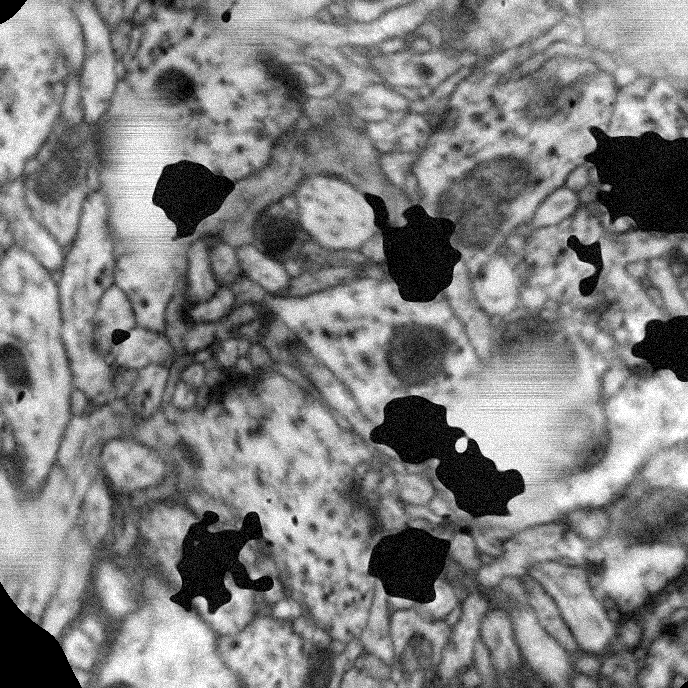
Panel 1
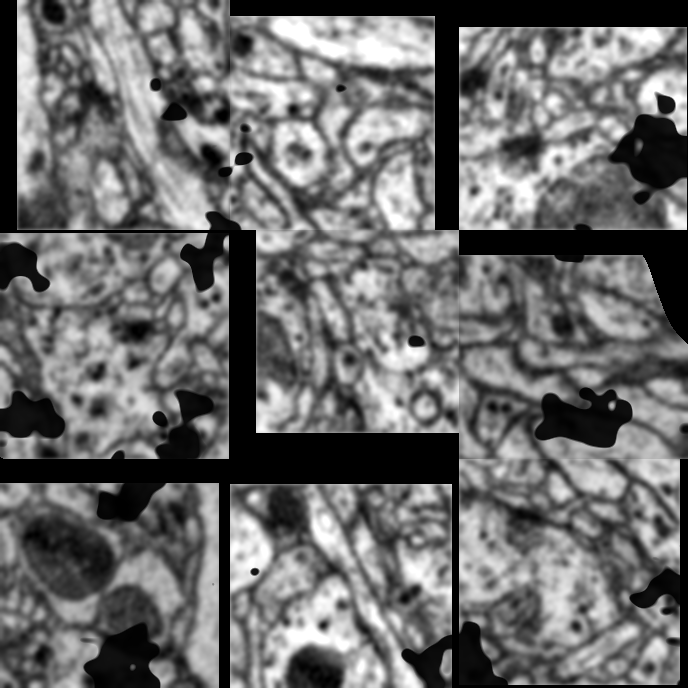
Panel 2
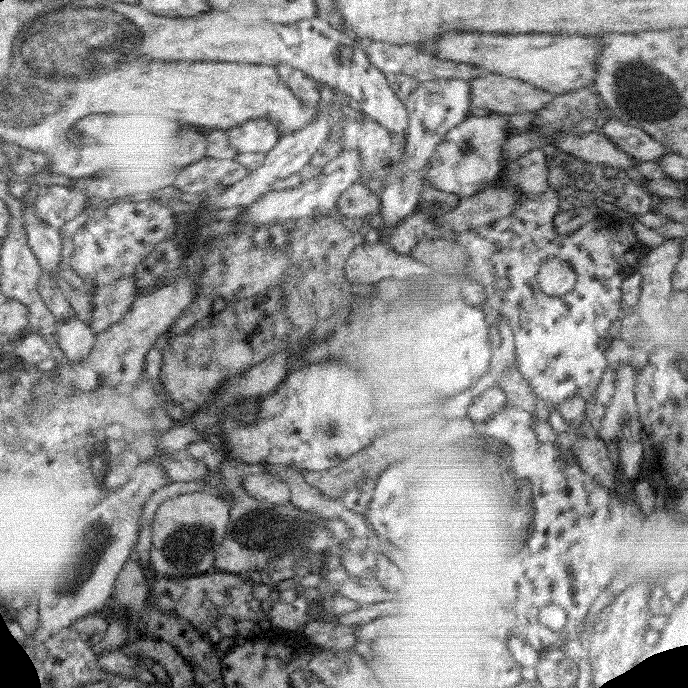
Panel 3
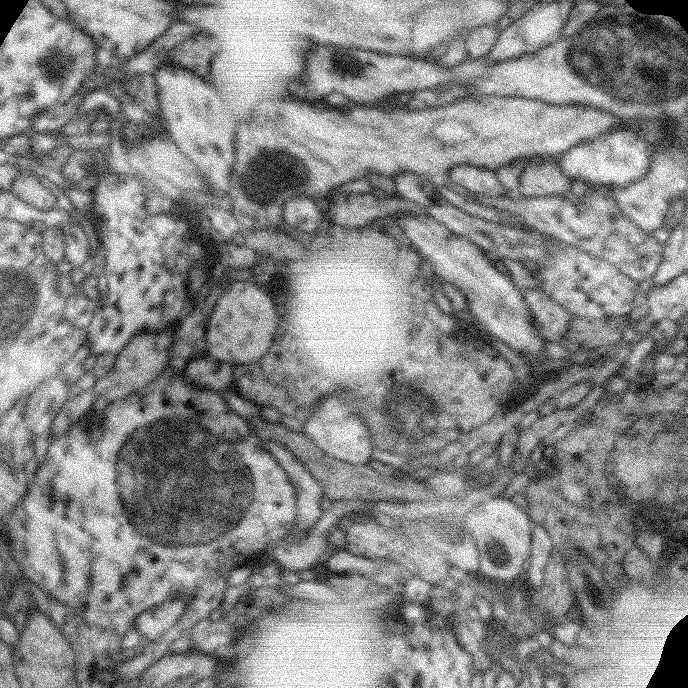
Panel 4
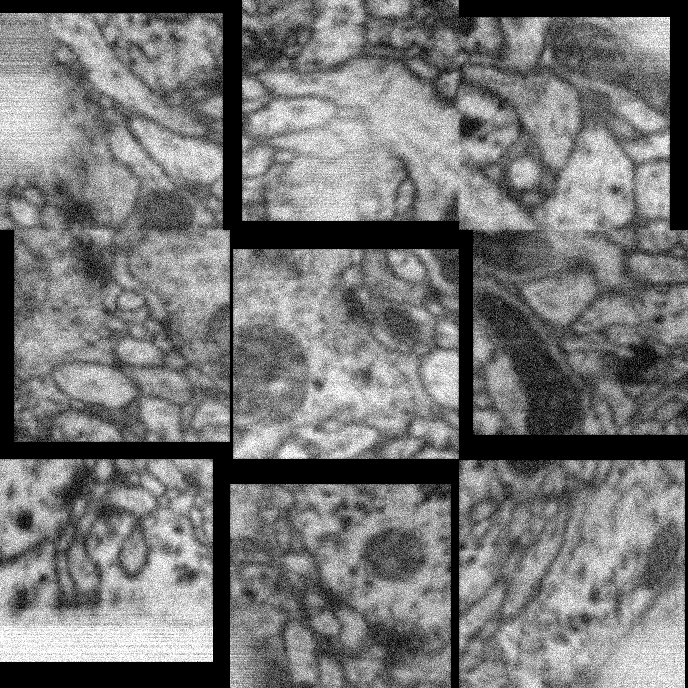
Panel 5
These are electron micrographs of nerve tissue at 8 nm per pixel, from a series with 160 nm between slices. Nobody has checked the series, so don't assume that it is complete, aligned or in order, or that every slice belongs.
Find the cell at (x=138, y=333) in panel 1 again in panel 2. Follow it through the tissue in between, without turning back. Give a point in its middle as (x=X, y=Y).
(x=395, y=184)

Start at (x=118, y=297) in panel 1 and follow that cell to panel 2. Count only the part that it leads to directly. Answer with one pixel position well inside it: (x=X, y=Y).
(x=376, y=128)

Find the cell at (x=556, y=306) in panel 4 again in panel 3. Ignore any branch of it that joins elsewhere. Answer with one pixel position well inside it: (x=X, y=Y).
(x=111, y=302)

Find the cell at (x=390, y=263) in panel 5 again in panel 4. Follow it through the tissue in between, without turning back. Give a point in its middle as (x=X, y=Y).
(x=304, y=215)

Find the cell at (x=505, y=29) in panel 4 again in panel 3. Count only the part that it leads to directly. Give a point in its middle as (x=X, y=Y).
(x=173, y=1)

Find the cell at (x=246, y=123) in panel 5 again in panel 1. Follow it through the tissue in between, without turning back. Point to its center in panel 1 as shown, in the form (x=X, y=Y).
(x=126, y=464)

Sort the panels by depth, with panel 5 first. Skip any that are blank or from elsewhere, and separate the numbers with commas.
5, 4, 3, 2, 1

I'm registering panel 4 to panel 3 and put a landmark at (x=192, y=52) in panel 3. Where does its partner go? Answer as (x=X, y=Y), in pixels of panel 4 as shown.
(x=525, y=85)

